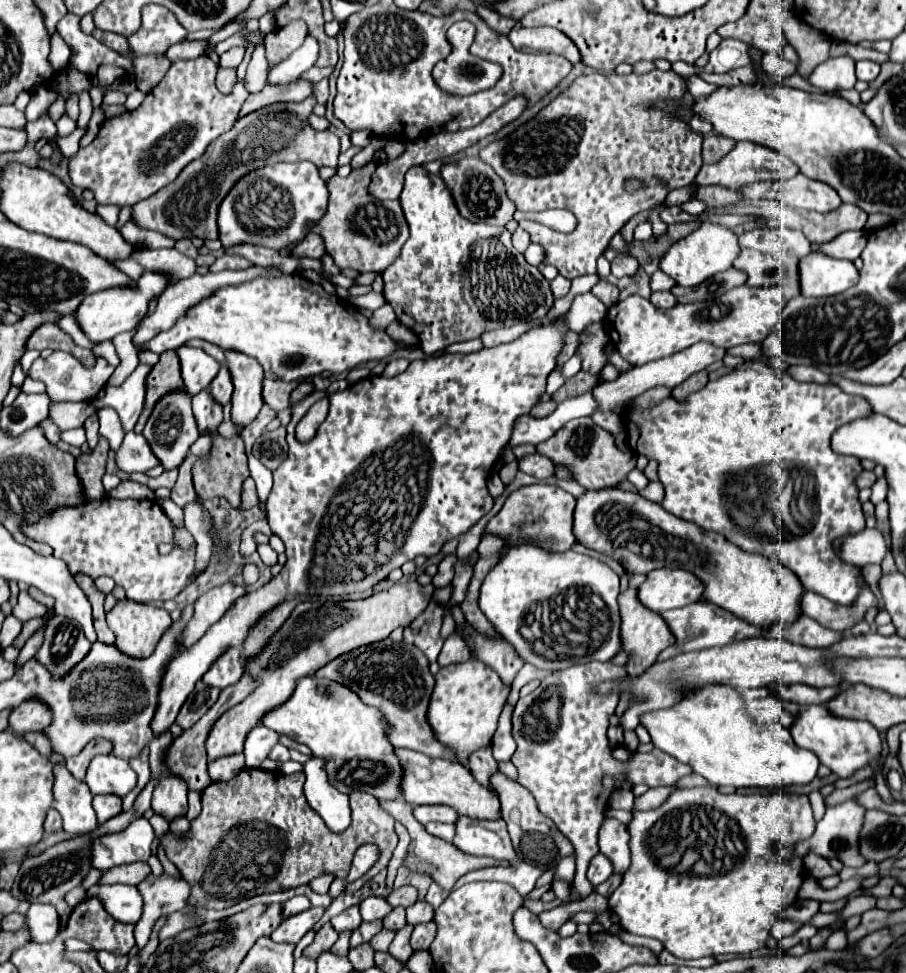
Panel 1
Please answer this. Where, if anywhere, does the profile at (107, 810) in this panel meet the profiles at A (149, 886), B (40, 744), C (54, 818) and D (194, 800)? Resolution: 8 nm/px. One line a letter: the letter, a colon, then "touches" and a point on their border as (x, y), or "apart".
A: apart
B: apart
C: apart
D: apart

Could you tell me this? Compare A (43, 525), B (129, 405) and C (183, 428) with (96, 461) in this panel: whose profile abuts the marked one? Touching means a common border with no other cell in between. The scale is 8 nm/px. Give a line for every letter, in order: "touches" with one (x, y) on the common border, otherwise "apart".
A: touches (95, 499)
B: apart
C: apart

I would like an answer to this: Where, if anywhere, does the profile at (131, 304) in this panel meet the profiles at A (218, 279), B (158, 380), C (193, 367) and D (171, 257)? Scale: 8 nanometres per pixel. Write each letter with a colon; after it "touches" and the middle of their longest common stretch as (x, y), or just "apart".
A: touches (165, 290)
B: apart
C: apart
D: touches (155, 271)

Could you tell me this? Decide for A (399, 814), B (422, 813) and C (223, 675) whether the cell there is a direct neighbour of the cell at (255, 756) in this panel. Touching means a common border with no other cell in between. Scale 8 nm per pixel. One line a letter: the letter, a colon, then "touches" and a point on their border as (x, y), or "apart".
A: apart
B: apart
C: apart

